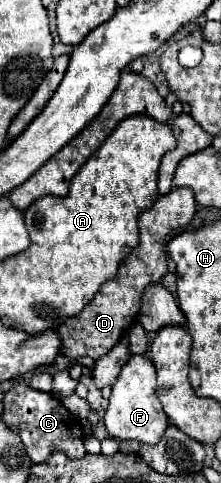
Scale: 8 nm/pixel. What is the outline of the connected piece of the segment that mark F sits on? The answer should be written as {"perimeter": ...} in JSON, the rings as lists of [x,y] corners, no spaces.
{"perimeter":[[[135,354],[125,362],[117,382],[113,384],[109,408],[105,412],[103,422],[107,432],[119,440],[137,440],[145,444],[157,444],[157,440],[169,426],[169,418],[163,412],[163,406],[155,392],[155,364],[151,362],[149,356]]]}

